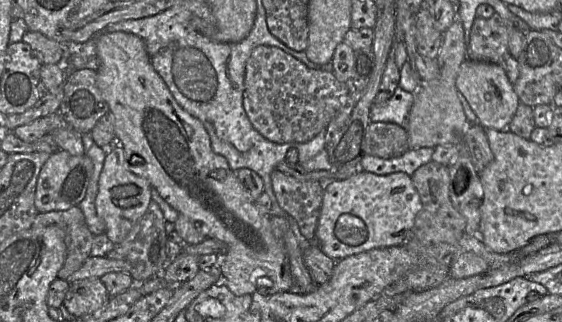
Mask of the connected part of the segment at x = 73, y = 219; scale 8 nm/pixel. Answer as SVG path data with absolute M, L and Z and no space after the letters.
M78 206L65 211L38 213L32 227L56 225L65 232L66 258L57 278L67 280L90 257L94 235Z

